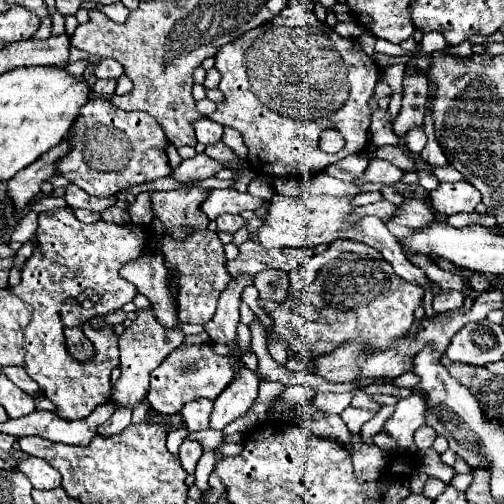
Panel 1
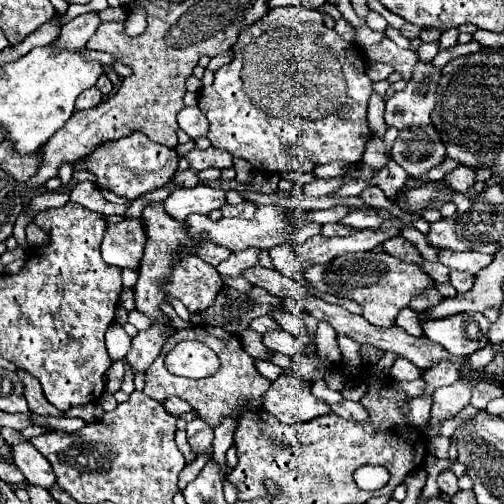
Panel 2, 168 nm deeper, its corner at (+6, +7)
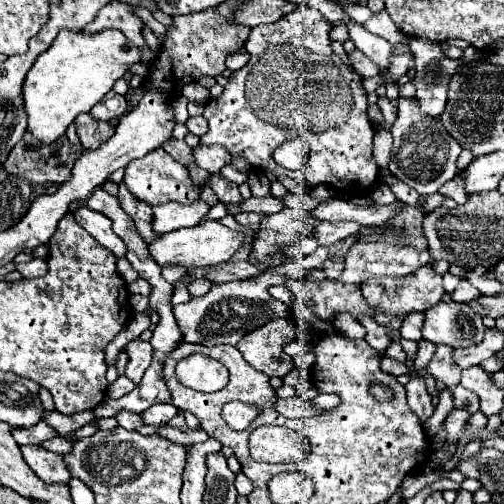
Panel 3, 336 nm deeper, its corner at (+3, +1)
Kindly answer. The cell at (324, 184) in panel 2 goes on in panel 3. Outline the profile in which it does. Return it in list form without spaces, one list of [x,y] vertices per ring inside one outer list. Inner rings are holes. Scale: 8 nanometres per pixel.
[[[268,196],[268,198],[248,198],[246,202],[242,202],[242,208],[238,206],[228,206],[230,214],[236,214],[236,212],[268,212],[268,214],[274,214],[274,212],[280,212],[284,208],[284,200],[282,198],[274,198],[274,196]]]

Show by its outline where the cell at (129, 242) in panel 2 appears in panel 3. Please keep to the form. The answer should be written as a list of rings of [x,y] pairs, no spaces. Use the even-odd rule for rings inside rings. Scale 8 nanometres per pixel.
[[[78,208],[78,210],[74,212],[74,216],[76,216],[76,222],[78,222],[84,230],[88,230],[104,248],[112,250],[112,254],[114,254],[116,258],[126,256],[124,240],[122,240],[118,234],[114,234],[114,230],[110,228],[112,222],[110,222],[104,214],[94,212],[94,210],[88,210],[88,208]]]

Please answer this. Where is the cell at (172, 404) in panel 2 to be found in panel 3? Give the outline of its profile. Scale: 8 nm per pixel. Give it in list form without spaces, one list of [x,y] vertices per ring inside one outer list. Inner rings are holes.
[[[156,404],[156,406],[150,406],[148,410],[144,410],[142,418],[146,424],[158,424],[158,422],[170,422],[176,414],[178,414],[178,410],[172,404]]]

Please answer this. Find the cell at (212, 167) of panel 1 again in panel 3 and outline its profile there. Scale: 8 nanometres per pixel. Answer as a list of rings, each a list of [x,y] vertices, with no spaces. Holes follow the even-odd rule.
[[[198,146],[194,150],[194,160],[196,160],[196,166],[214,174],[214,172],[220,172],[222,166],[230,164],[230,154],[224,146]]]

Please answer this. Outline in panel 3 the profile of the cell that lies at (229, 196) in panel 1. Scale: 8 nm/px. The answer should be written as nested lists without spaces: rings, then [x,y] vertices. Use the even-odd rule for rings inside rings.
[[[196,198],[196,202],[192,204],[168,202],[168,204],[154,206],[152,210],[154,210],[152,228],[158,234],[166,234],[184,226],[196,226],[210,212],[210,206],[202,198]]]

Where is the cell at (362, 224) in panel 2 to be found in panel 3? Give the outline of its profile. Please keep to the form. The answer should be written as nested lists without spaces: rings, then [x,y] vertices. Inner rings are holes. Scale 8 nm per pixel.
[[[320,222],[316,226],[316,238],[320,244],[326,244],[326,246],[332,246],[352,234],[360,232],[360,226],[358,222]]]

